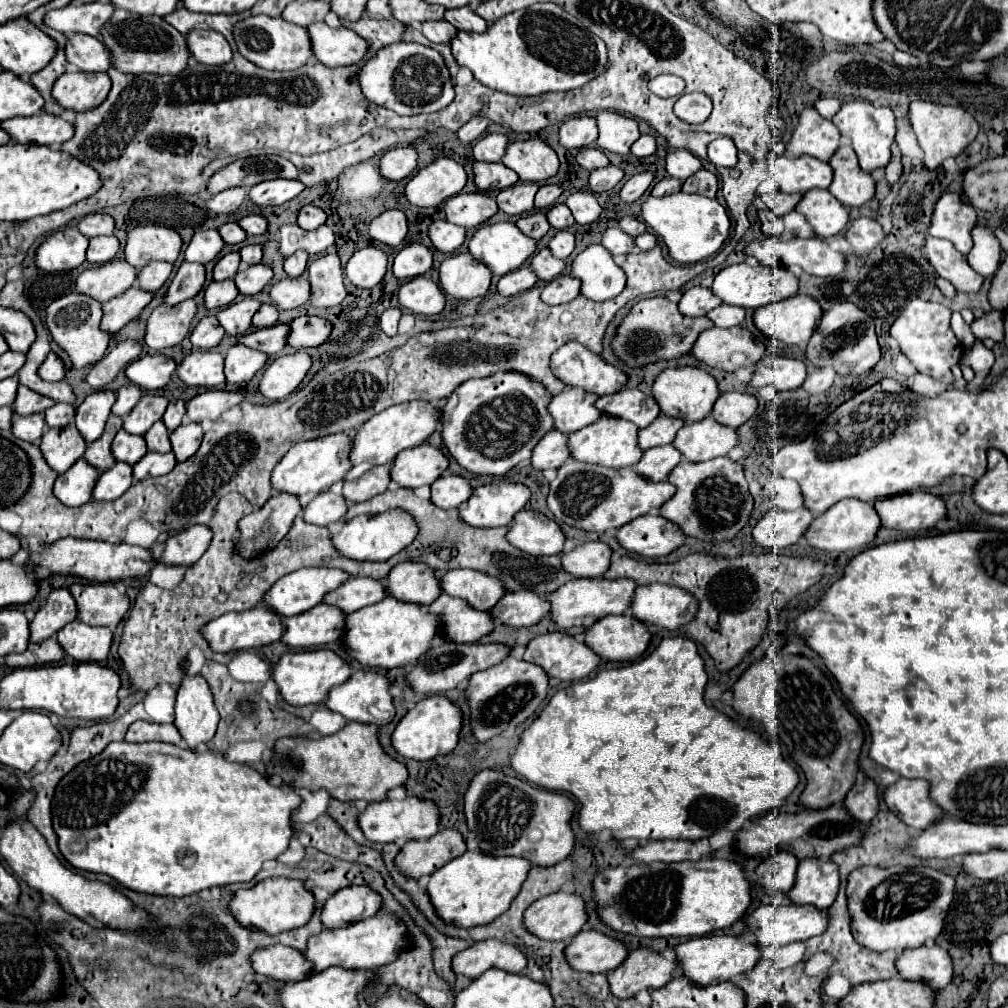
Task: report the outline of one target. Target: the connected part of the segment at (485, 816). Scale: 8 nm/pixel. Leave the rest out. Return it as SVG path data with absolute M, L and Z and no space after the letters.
M485 768L471 780L465 792L467 826L485 854L493 856L523 856L533 864L553 866L567 858L575 844L571 828L577 804L561 792L545 792L527 780Z

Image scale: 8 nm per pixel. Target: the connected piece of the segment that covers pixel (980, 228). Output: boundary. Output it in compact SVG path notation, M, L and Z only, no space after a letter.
M977 224L973 228L973 248L969 252L969 264L975 268L975 272L981 272L983 276L991 276L999 268L1001 260L1001 242L995 234L995 228L987 224Z

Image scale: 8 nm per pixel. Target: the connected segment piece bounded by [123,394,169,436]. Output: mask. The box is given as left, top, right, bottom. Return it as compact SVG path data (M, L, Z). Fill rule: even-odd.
M145 394L139 404L125 416L125 430L129 434L143 436L157 420L161 420L169 400L159 394Z

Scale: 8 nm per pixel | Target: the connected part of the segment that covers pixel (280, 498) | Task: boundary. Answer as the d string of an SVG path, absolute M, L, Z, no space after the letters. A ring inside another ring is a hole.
M281 492L269 498L261 510L245 516L239 522L241 540L237 544L237 550L241 552L241 556L245 558L259 556L261 552L277 546L281 536L289 532L299 512L301 512L299 498Z

